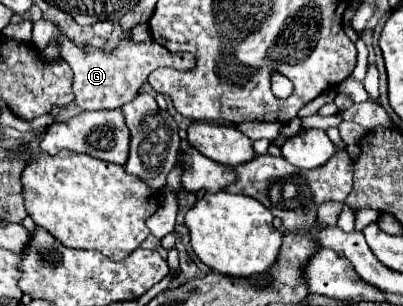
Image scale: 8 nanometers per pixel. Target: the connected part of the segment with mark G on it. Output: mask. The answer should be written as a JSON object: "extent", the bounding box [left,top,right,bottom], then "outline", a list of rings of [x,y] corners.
{"extent":[33,20,183,110],"outline":[[[37,20],[33,26],[33,42],[43,50],[47,42],[59,40],[61,42],[61,56],[69,62],[75,78],[73,78],[73,94],[75,100],[73,104],[79,106],[81,110],[113,110],[121,108],[125,102],[133,100],[145,82],[145,78],[161,66],[173,66],[173,68],[183,68],[181,66],[181,54],[173,54],[164,46],[161,46],[154,40],[147,40],[141,43],[125,42],[119,48],[111,52],[95,50],[87,54],[85,50],[78,48],[74,42],[71,42],[63,32],[57,30],[57,26],[49,20]]]}

